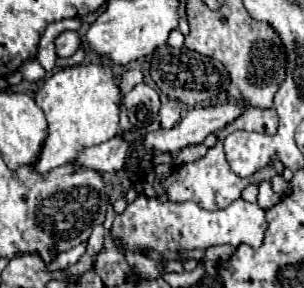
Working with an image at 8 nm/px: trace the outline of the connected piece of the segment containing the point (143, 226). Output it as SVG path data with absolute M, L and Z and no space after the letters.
M138 195L132 203L126 205L126 209L114 217L110 235L116 241L120 241L126 249L130 251L158 251L164 255L164 259L176 259L176 261L184 261L180 259L182 251L192 251L192 249L208 249L212 245L224 245L230 243L234 247L248 243L250 247L258 247L264 239L264 231L266 231L268 223L264 219L264 209L258 203L248 203L244 199L238 199L234 203L230 203L224 209L216 209L216 211L206 211L202 207L198 207L192 201L184 201L184 203L174 203L174 201L160 201L158 197L146 197L146 195Z

